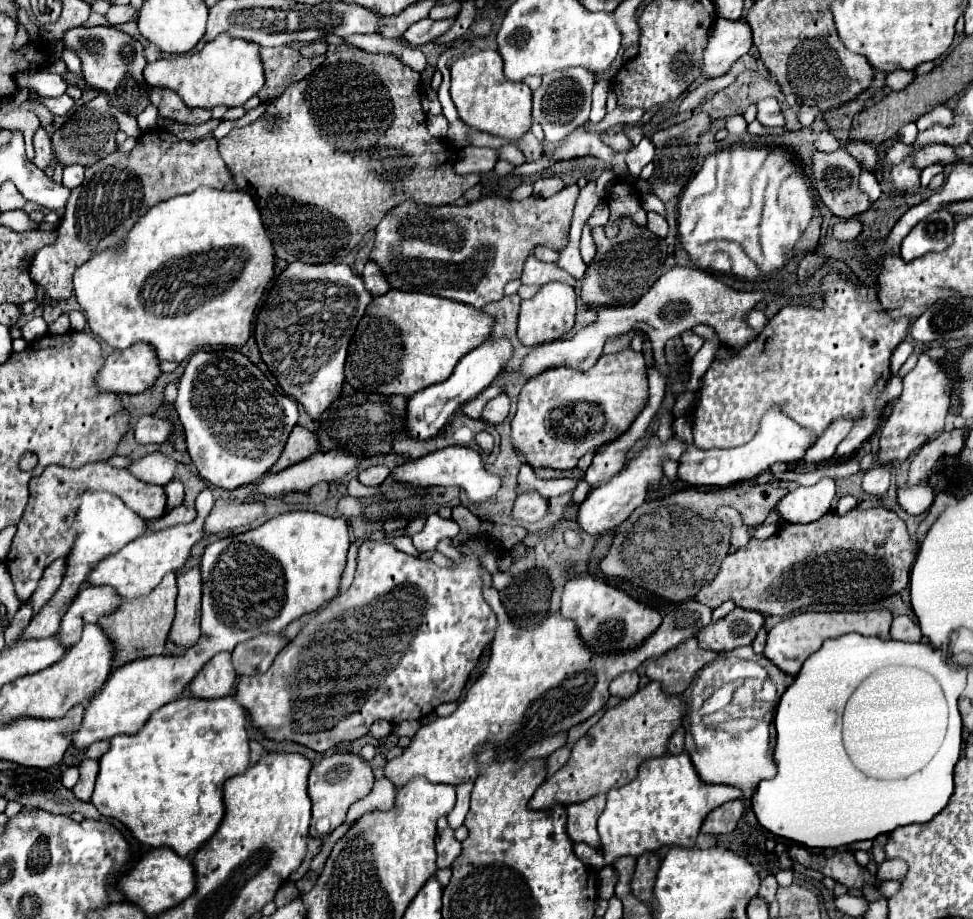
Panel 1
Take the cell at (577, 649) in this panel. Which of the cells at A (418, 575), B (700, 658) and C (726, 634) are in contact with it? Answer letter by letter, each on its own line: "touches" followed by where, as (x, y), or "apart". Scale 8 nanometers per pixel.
A: touches (494, 613)
B: touches (670, 649)
C: touches (703, 627)

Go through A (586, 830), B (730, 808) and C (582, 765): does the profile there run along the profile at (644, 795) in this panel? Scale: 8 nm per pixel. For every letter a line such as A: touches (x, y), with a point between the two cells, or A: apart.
A: touches (597, 822)
B: touches (717, 807)
C: touches (636, 772)

